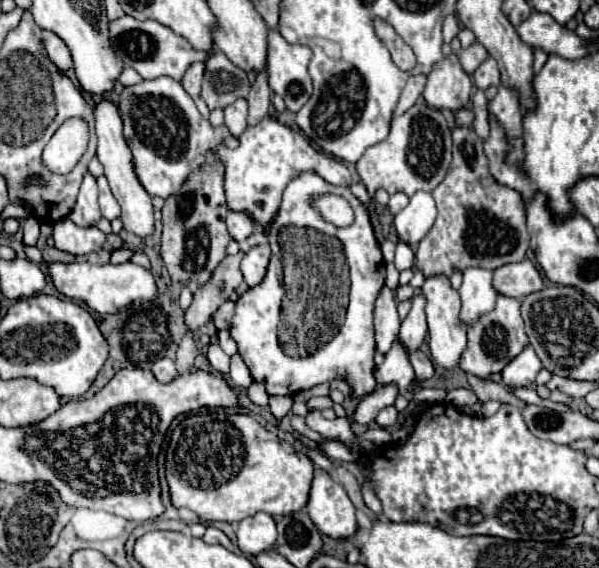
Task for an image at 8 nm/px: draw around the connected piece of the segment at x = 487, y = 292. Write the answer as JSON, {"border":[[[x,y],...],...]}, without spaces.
{"border":[[[468,267],[464,271],[464,281],[462,281],[462,287],[458,289],[462,299],[460,319],[464,323],[470,325],[480,315],[494,309],[496,291],[492,285],[492,277],[494,277],[494,271],[484,267]]]}

